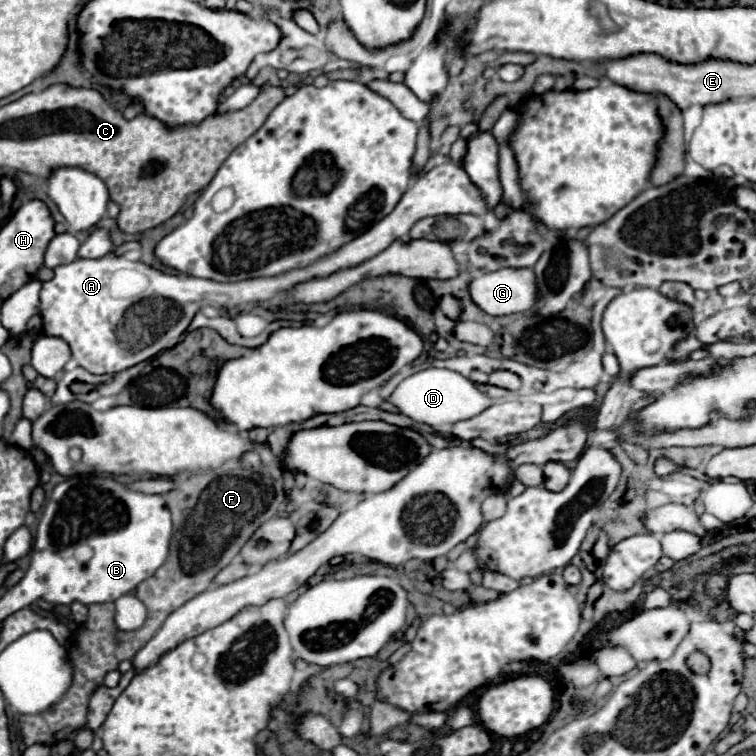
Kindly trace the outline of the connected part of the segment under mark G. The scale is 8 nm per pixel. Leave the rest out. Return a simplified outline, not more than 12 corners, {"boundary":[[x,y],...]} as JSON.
{"boundary":[[501,268],[469,282],[491,316],[527,312],[537,302],[531,268]]}

